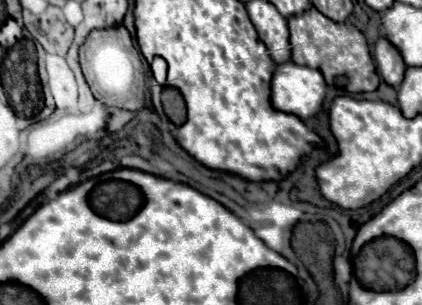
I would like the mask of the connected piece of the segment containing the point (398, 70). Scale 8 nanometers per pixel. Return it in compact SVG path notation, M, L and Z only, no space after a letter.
M380 37L374 47L374 57L376 57L376 65L382 79L392 87L400 87L404 79L404 71L406 71L406 63L400 51L386 37Z

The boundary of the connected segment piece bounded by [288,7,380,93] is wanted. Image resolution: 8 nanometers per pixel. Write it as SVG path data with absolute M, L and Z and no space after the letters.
M308 9L300 17L288 19L290 27L290 45L292 45L292 61L296 65L316 67L322 71L326 83L334 85L336 77L346 75L348 79L348 93L362 93L362 91L374 91L380 83L380 77L376 73L376 65L370 57L368 43L364 35L352 25L346 27L344 23L336 23L328 17L324 17L318 9Z

